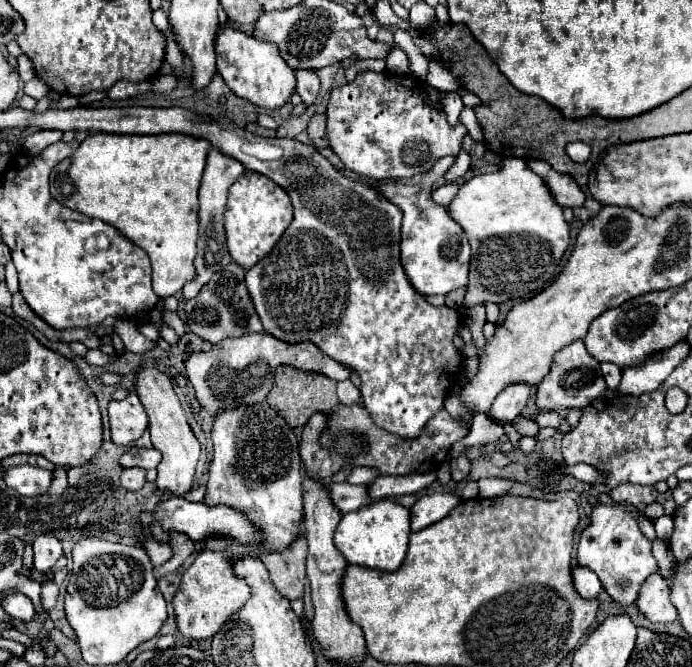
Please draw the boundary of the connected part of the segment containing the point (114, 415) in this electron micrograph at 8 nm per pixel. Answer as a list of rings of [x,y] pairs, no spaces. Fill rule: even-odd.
[[[129,392],[125,400],[111,400],[107,412],[111,424],[111,440],[117,446],[131,446],[131,442],[139,440],[147,430],[147,412],[135,392]]]

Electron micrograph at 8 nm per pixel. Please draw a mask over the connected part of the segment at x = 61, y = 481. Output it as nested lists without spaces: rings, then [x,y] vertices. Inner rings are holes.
[[[59,468],[53,472],[53,484],[49,486],[51,494],[63,494],[67,490],[67,470]]]

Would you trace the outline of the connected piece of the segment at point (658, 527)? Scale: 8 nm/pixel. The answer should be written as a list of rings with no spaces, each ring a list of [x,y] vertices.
[[[661,516],[657,520],[653,520],[655,532],[659,540],[669,540],[669,536],[673,534],[673,518],[671,516]]]

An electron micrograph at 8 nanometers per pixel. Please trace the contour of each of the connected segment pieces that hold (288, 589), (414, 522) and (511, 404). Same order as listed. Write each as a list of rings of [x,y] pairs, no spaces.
[[[299,536],[283,552],[261,552],[257,554],[257,558],[265,564],[269,580],[285,598],[289,600],[303,598],[305,558],[307,558],[307,544],[303,536]]]
[[[431,494],[421,496],[413,508],[411,508],[411,530],[423,530],[431,526],[433,522],[439,522],[445,518],[455,506],[459,504],[459,498],[453,494]]]
[[[511,384],[507,386],[493,402],[493,406],[487,412],[487,418],[491,422],[511,422],[515,420],[521,410],[527,404],[527,398],[531,396],[531,386],[527,384]]]

